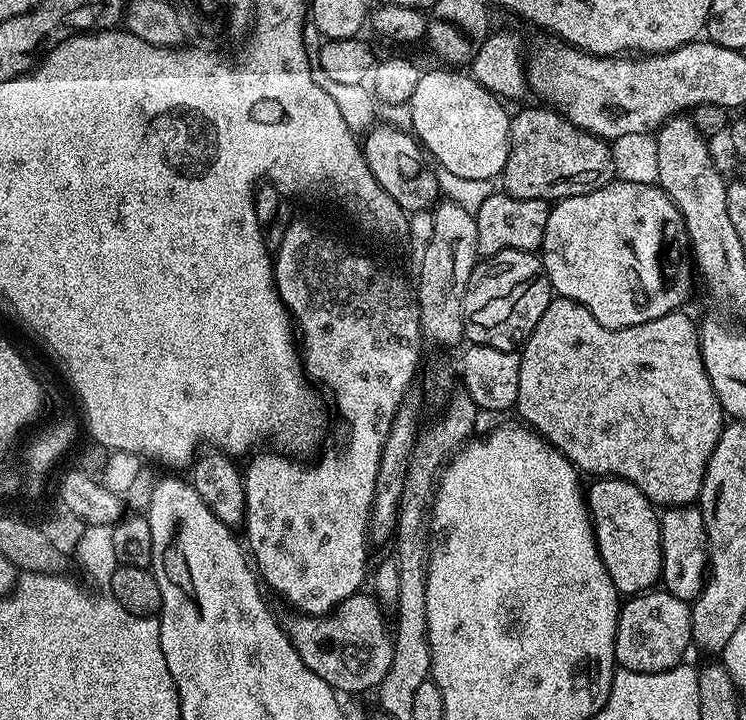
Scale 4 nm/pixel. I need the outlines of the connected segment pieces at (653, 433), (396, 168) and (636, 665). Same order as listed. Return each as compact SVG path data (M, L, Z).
M553 298L550 306L546 306L546 314L538 318L538 326L534 326L531 336L522 345L515 415L520 415L524 419L521 421L533 432L538 433L547 444L553 444L581 473L589 472L589 477L592 478L629 480L631 484L638 486L638 490L642 490L642 494L646 494L646 498L656 506L695 505L700 499L710 454L714 454L714 446L718 442L721 430L724 429L726 417L720 409L720 403L710 386L710 378L706 374L706 366L702 362L697 321L695 319L692 321L686 313L687 311L677 310L662 318L642 322L638 326L607 328L598 323L594 314L586 310L586 306L567 298Z
M380 122L368 128L362 147L370 174L374 174L378 186L382 186L405 213L427 213L441 199L440 184L432 173L433 165L426 159L425 149L411 131Z
M663 590L629 596L620 605L614 654L620 668L635 672L661 672L681 663L692 644L692 609L689 601Z

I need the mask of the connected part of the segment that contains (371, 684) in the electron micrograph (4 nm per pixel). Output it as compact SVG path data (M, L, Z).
M361 590L346 598L327 616L293 615L286 631L298 658L335 688L337 693L368 692L379 689L392 665L393 633L384 621L384 609L375 595Z

